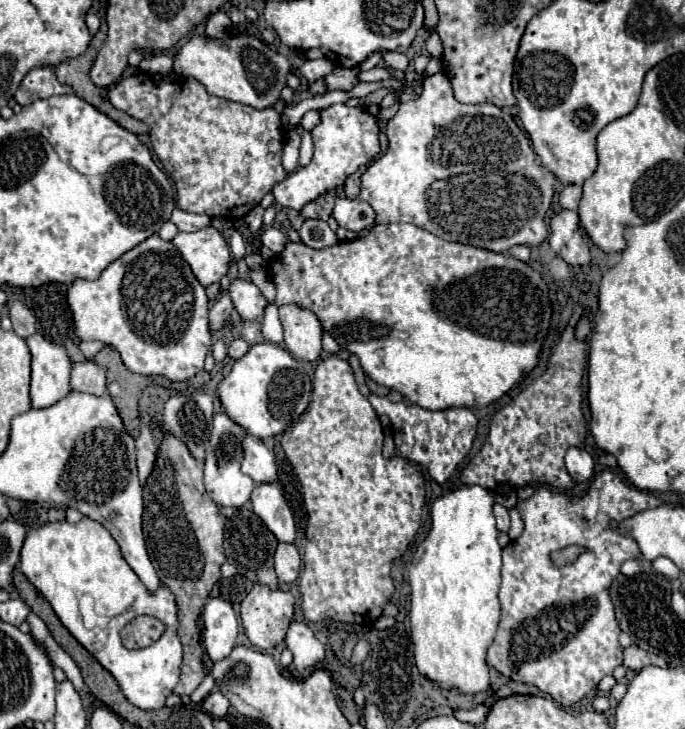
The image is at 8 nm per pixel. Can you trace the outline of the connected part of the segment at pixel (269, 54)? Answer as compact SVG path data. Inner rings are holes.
M193 36L175 54L175 74L183 78L195 78L213 96L247 104L255 110L273 108L281 100L281 90L287 86L287 74L291 62L271 50L265 42L253 36L227 36L221 40L207 40L205 36Z

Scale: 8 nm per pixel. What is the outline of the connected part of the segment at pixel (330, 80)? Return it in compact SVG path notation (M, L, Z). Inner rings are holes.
M335 66L333 72L325 78L327 90L351 90L359 82L357 74L359 74L359 68L357 66L355 68Z

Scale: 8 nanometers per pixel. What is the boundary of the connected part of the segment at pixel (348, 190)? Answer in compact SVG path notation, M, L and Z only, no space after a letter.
M361 168L361 170L357 170L353 176L349 176L349 180L345 182L345 194L349 196L349 198L357 198L359 196L359 192L361 192L361 174L365 172L365 168Z

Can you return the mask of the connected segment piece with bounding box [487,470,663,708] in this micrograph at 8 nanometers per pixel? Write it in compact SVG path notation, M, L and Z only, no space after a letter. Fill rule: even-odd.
M609 470L595 474L595 480L581 500L563 496L561 492L551 492L551 488L537 488L529 500L519 500L517 510L523 516L525 530L517 540L509 542L503 548L503 572L499 590L501 622L497 636L489 646L487 664L515 682L537 686L541 692L551 694L551 698L565 708L573 706L583 696L593 692L603 676L613 674L613 670L623 662L623 648L617 642L621 628L617 626L613 602L609 598L609 580L615 580L619 576L619 566L625 560L639 558L641 550L631 536L615 530L611 522L621 522L643 510L659 506L663 506L661 498L653 496L651 492L631 488ZM571 544L579 544L587 550L579 554L575 562L557 568L551 560L551 552Z

